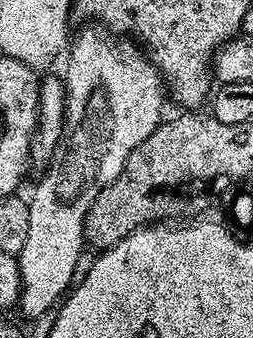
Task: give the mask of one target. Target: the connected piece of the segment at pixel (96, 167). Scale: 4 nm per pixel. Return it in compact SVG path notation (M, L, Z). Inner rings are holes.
M89 24L86 30L81 30L72 35L71 41L67 46L67 58L69 54L69 63L65 66L65 74L63 73L63 81L65 83L65 123L61 126L61 139L57 141L56 146L51 151L53 159L49 162L49 167L45 170L45 175L37 182L37 187L33 190L33 195L28 195L29 215L31 220L27 227L27 240L23 244L20 254L17 255L17 263L21 269L21 301L19 310L22 310L30 320L36 320L58 305L58 302L65 296L70 286L74 283L77 274L77 265L79 264L79 256L86 249L85 241L85 217L91 208L91 204L95 204L95 196L99 196L99 192L107 184L111 184L123 172L123 168L127 164L127 160L131 156L131 152L135 148L139 148L139 144L143 144L143 140L147 140L147 136L151 136L151 132L155 132L155 128L163 121L165 110L165 98L167 102L167 87L162 79L161 73L153 67L153 63L142 52L142 49L128 37L125 36L109 36L113 38L104 38L100 34L102 31L96 25Z

